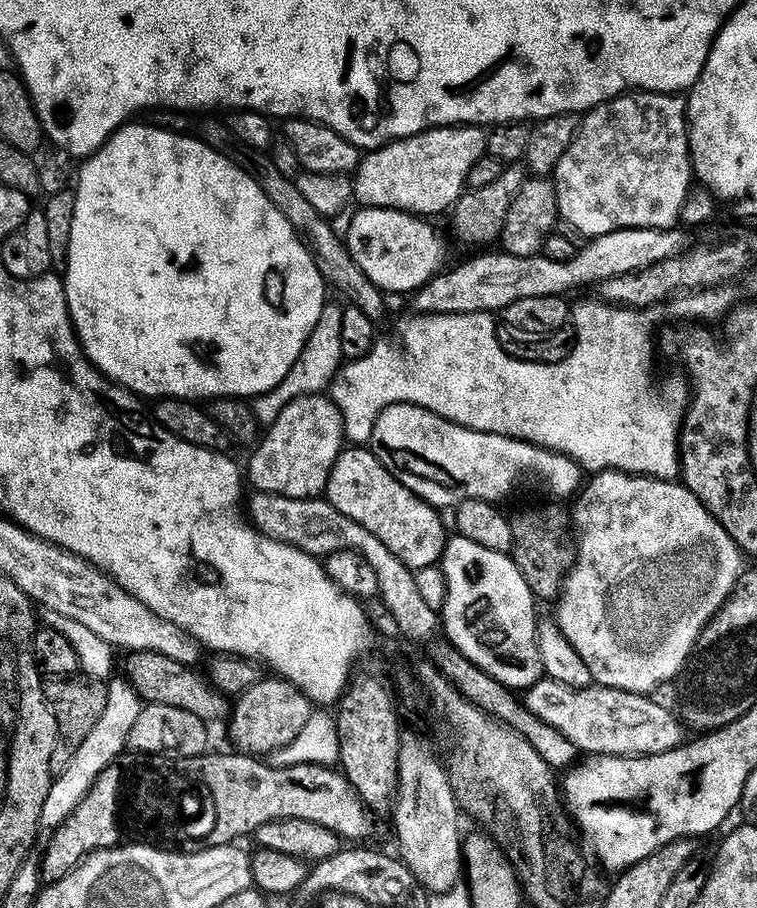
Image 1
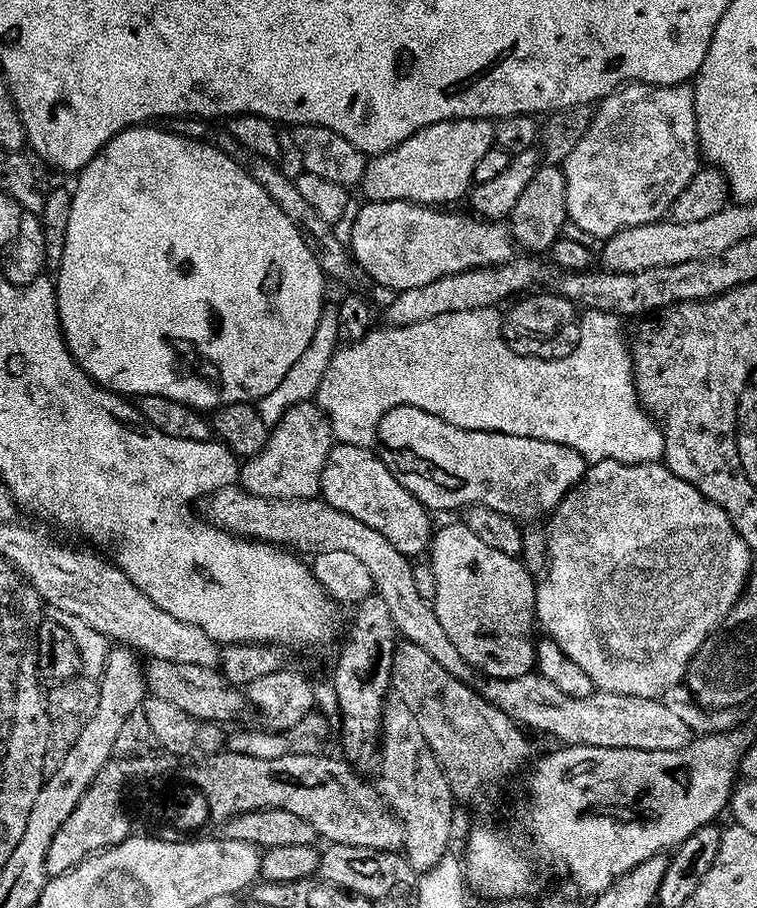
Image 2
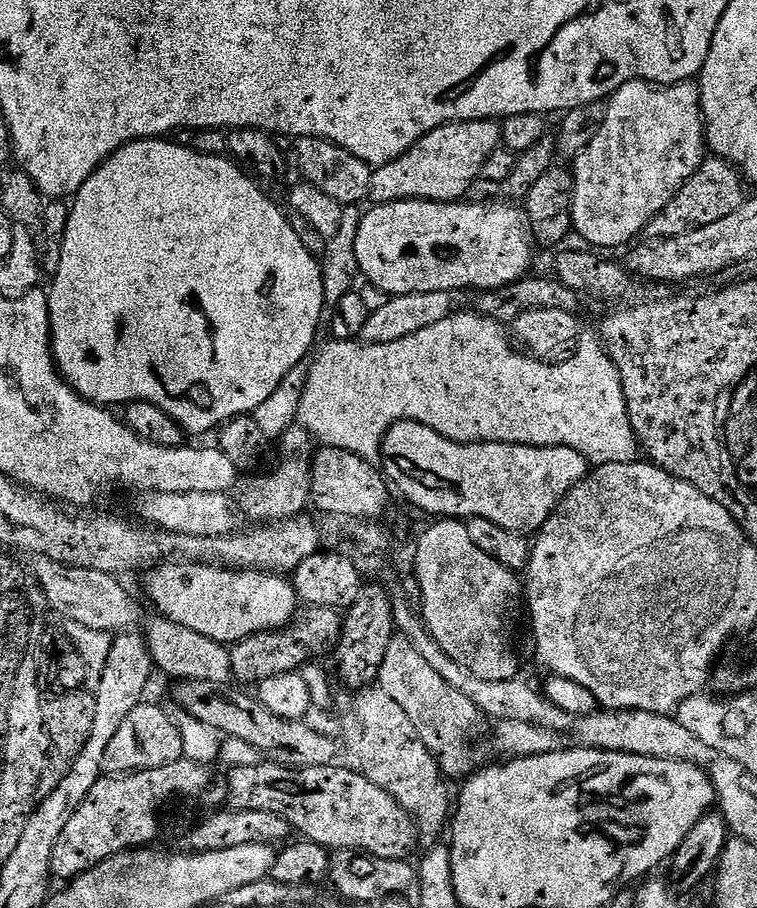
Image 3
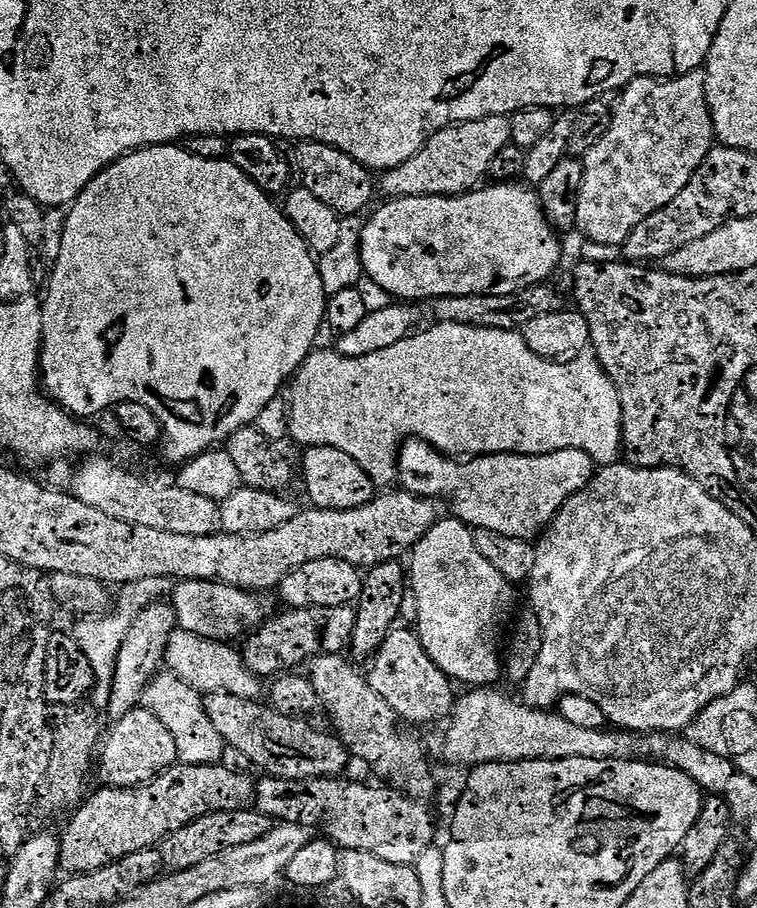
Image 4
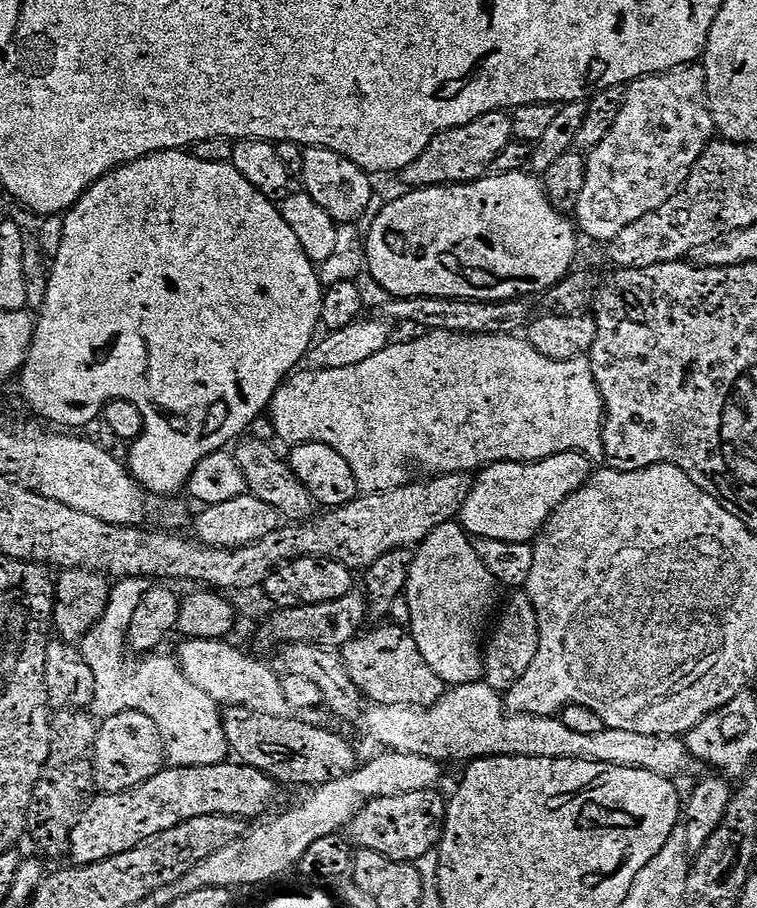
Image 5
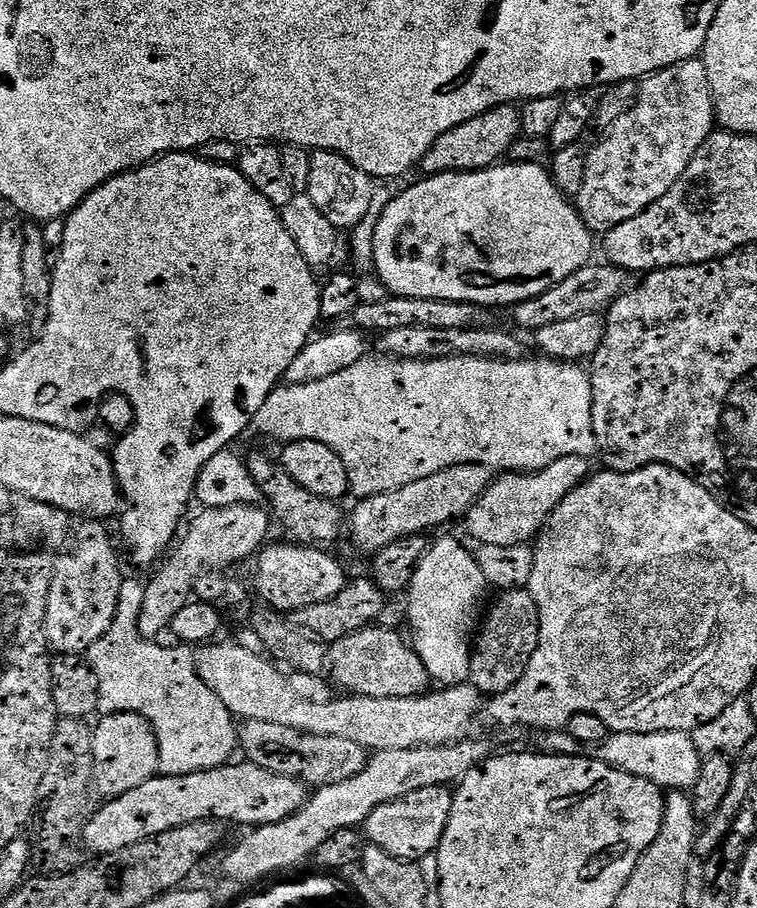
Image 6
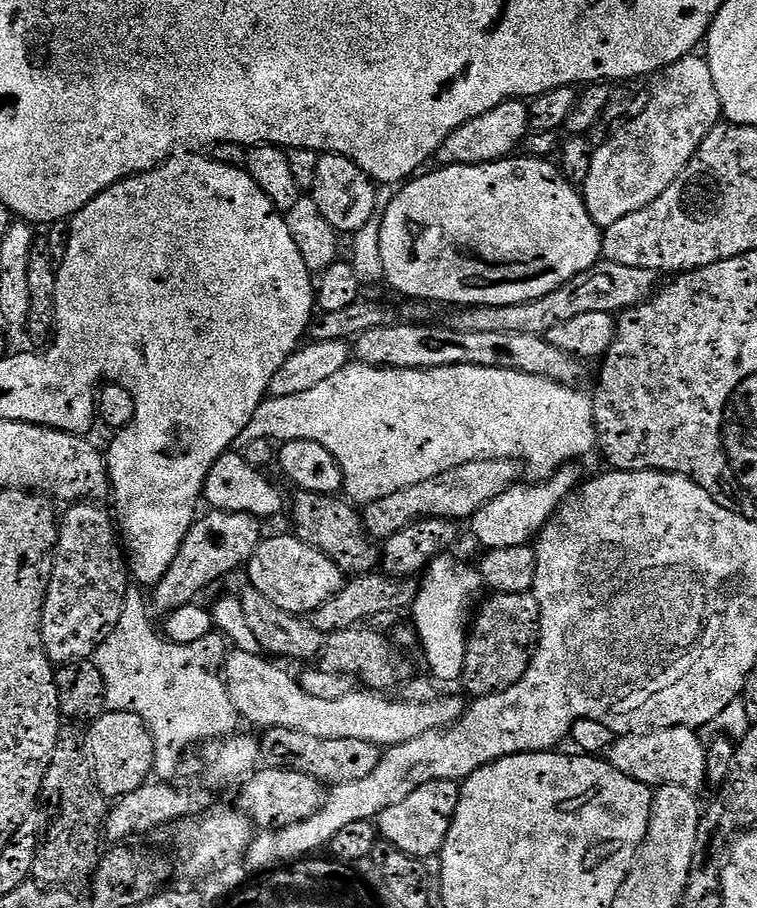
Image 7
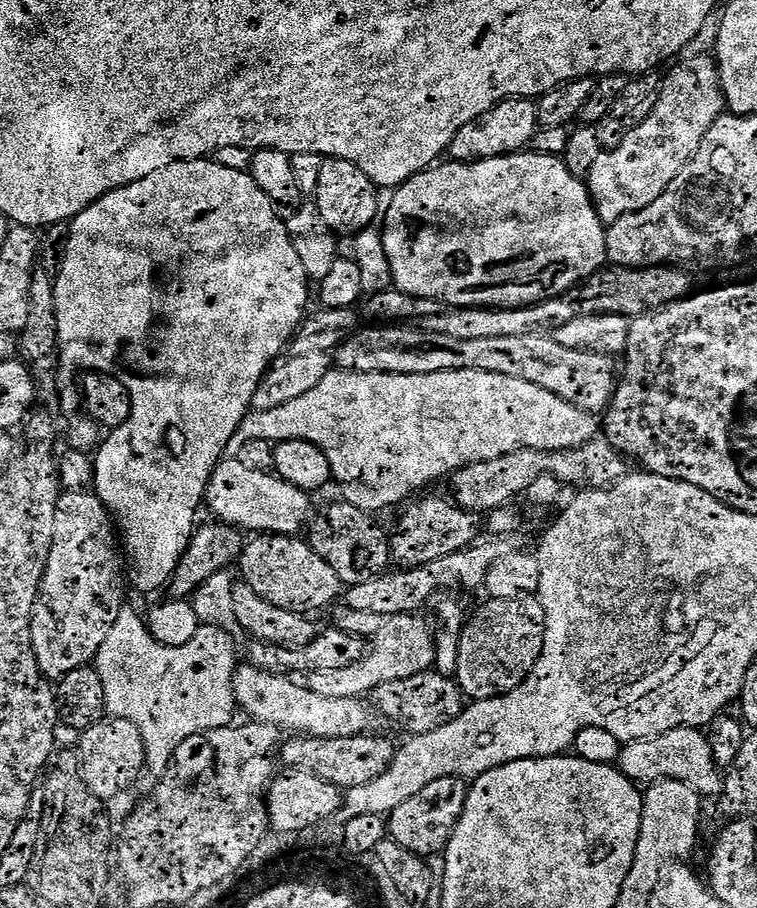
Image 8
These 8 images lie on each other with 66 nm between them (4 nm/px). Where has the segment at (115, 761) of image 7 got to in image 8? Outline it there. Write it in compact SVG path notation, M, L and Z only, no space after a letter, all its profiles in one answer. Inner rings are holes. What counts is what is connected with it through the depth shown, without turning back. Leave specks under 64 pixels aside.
M101 718L95 724L88 725L79 733L80 766L88 789L99 800L111 802L119 792L124 792L145 771L144 743L142 734L138 734L138 726L134 722Z

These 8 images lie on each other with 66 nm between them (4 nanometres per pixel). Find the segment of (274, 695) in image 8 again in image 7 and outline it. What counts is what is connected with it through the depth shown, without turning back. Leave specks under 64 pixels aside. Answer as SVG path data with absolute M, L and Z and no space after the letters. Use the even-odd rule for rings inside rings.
M232 650L227 653L222 669L224 685L230 694L230 702L234 702L236 713L241 721L249 720L260 730L285 728L310 734L314 738L358 738L362 742L391 746L410 742L410 738L418 738L427 732L452 727L463 716L466 707L465 701L452 696L411 704L408 700L387 700L384 697L387 695L376 690L353 690L346 694L346 698L313 698L302 690L295 675L283 672L276 664L279 663L263 655Z

